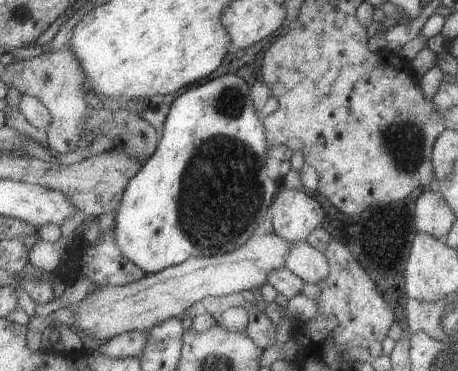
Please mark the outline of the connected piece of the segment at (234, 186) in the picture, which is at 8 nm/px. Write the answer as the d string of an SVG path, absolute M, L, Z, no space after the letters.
M222 75L206 81L206 83L200 83L196 87L183 90L181 95L172 100L172 107L164 125L163 137L159 142L157 150L148 158L140 173L136 174L127 185L124 203L122 203L114 218L118 247L129 260L132 260L138 267L144 269L146 274L152 275L164 271L167 267L182 263L190 257L205 258L234 251L247 239L250 239L254 229L258 227L258 223L262 223L268 217L269 207L281 184L280 181L277 182L268 178L266 173L264 173L264 163L267 157L265 133L260 120L262 116L253 110L254 107L248 99L247 92L249 86L250 83L246 83L244 79L240 79L236 75Z

